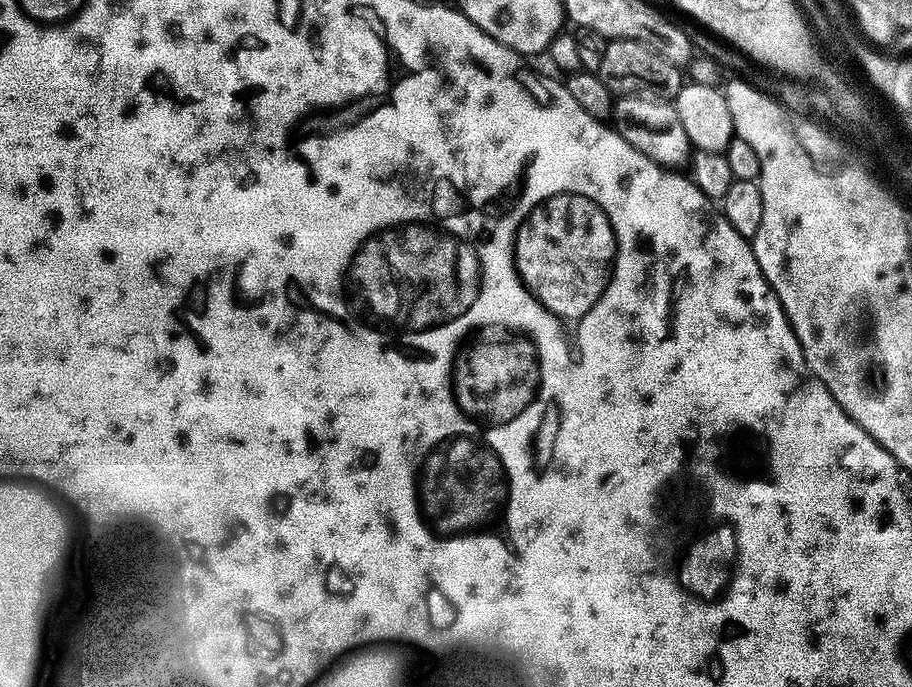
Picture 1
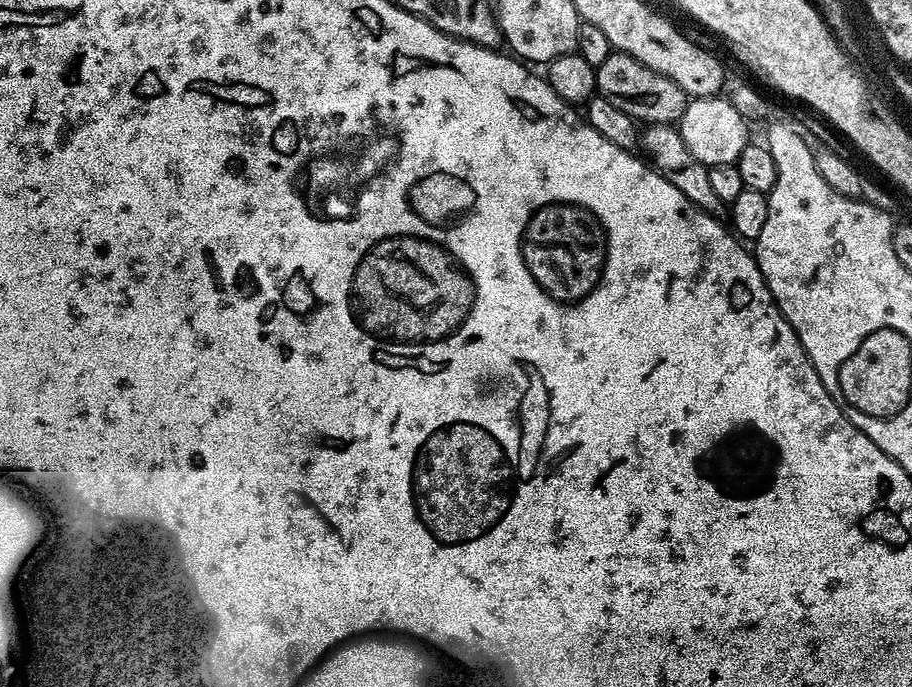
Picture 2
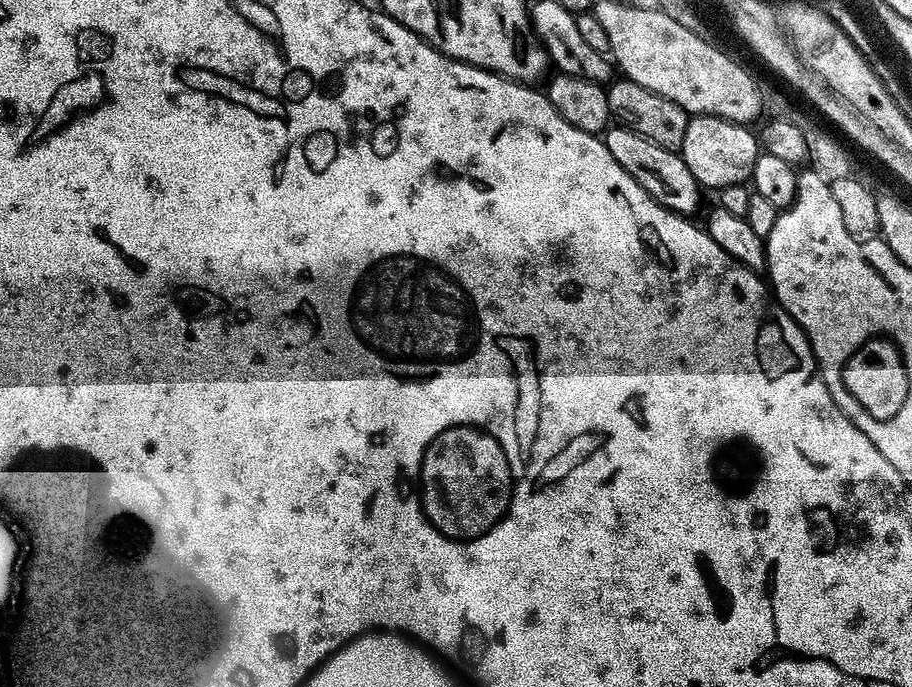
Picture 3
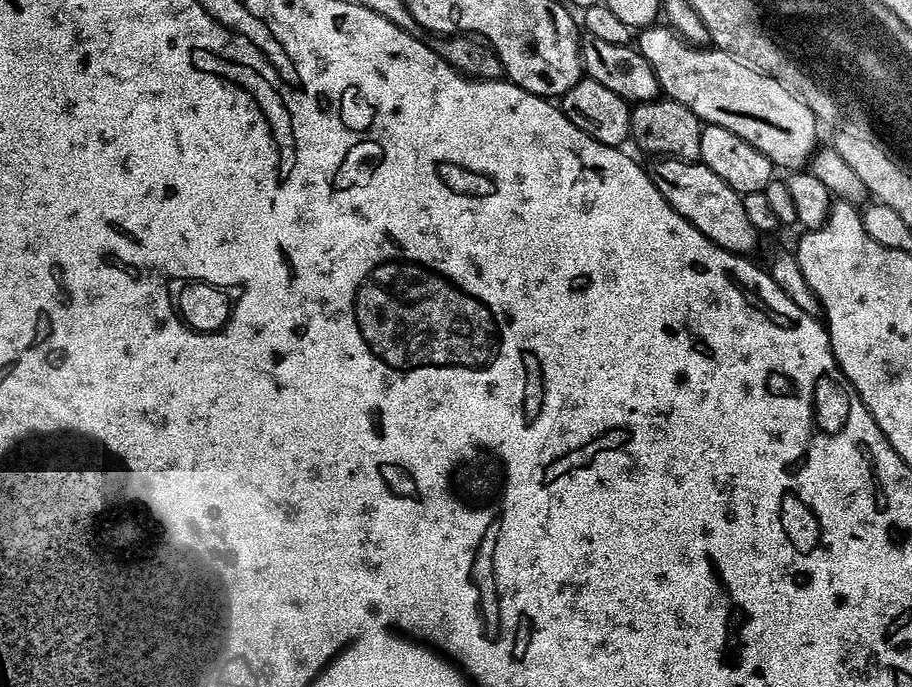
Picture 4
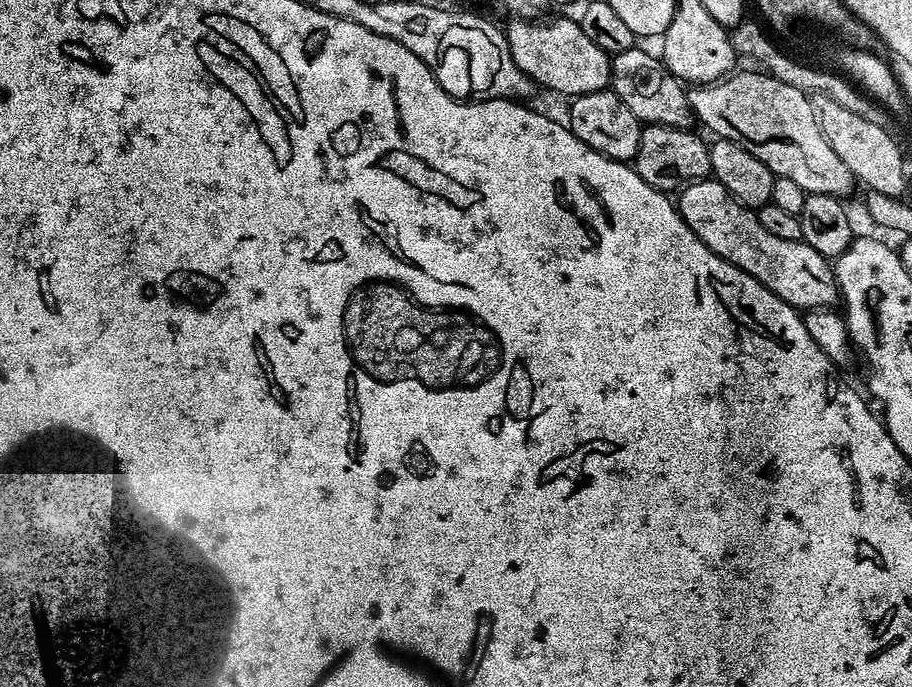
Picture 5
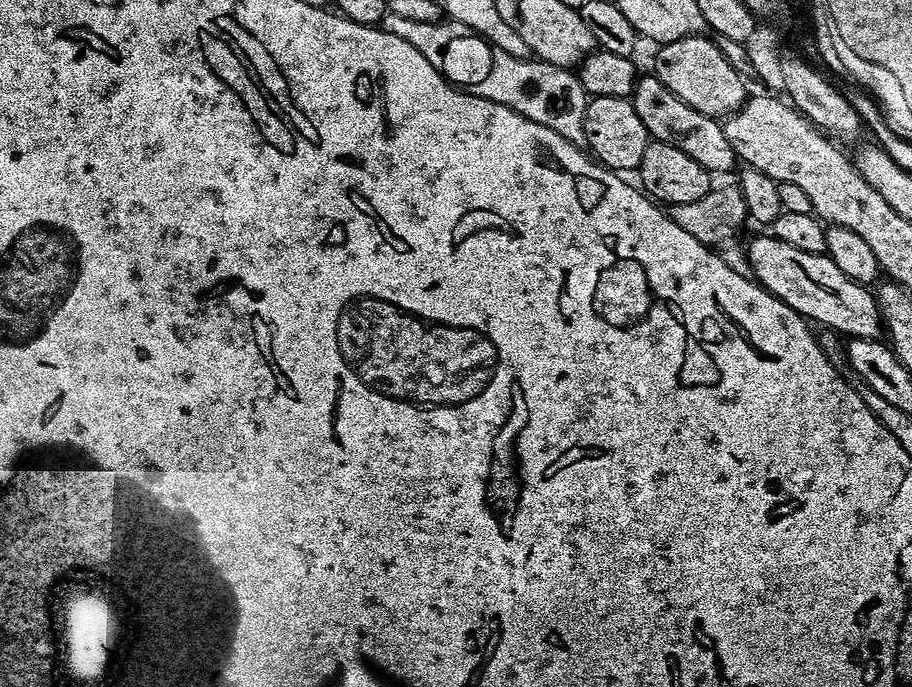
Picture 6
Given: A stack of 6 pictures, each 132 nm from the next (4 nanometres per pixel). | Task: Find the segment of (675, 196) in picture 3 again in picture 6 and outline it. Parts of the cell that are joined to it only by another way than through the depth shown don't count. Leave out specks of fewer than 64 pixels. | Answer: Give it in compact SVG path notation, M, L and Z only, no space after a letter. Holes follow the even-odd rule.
M765 234L758 237L752 245L747 245L746 255L751 273L757 276L755 279L759 287L767 290L769 296L775 296L779 303L790 306L801 318L813 325L821 324L824 328L833 328L834 331L841 332L844 338L853 340L874 340L881 335L880 304L873 289L854 282L854 278L846 278L846 274L842 274L842 270L834 266L827 254L806 254L806 250L794 250L794 246L786 246L786 242L776 239L771 234Z

